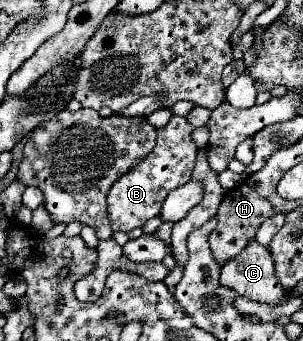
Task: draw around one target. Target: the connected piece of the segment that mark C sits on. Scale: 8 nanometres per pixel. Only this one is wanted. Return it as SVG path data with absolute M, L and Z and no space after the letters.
M256 240L222 268L220 284L234 288L238 296L262 304L278 304L286 296L280 280L276 278L272 254Z

